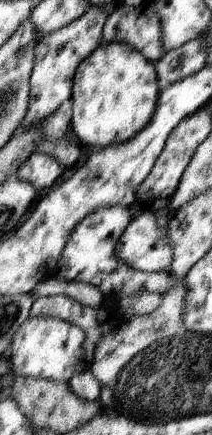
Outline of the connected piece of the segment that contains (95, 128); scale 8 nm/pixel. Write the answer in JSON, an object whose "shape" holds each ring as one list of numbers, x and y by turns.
{"shape":[[120,42,102,44,79,66,75,74,73,96,73,116,71,128,78,136,79,144,87,151,124,144,140,134,153,121,161,95,158,69,153,62,135,50,133,46]]}

